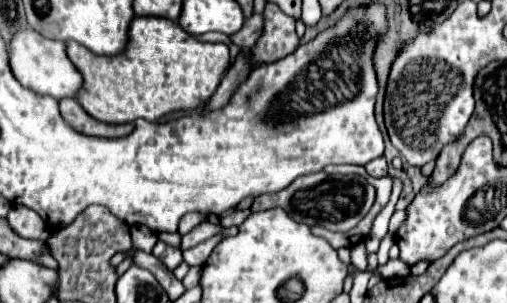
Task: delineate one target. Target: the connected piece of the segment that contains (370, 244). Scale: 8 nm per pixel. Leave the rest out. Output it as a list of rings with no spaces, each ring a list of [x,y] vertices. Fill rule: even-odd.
[[[389,202],[387,208],[375,218],[375,222],[373,222],[373,230],[371,230],[371,234],[369,234],[369,240],[365,240],[367,254],[377,252],[381,240],[385,238],[385,234],[387,234],[387,224],[389,224],[389,218],[391,218],[391,214],[393,214],[393,206],[395,206],[395,202]]]

